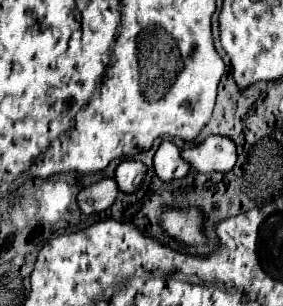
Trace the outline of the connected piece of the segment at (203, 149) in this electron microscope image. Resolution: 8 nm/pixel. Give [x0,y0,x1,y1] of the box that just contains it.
[182,136,236,172]

